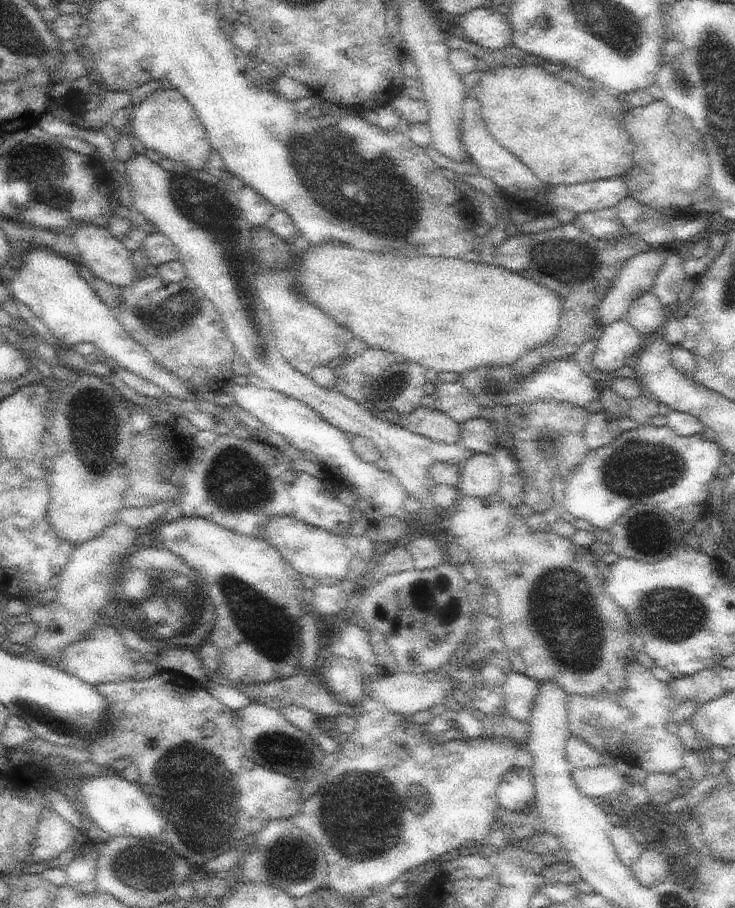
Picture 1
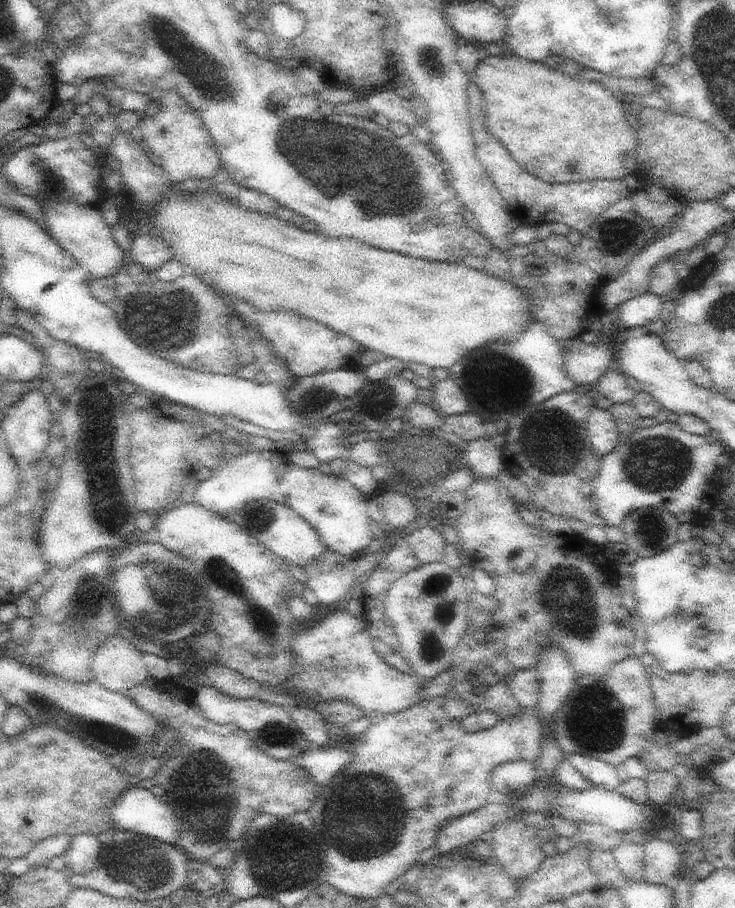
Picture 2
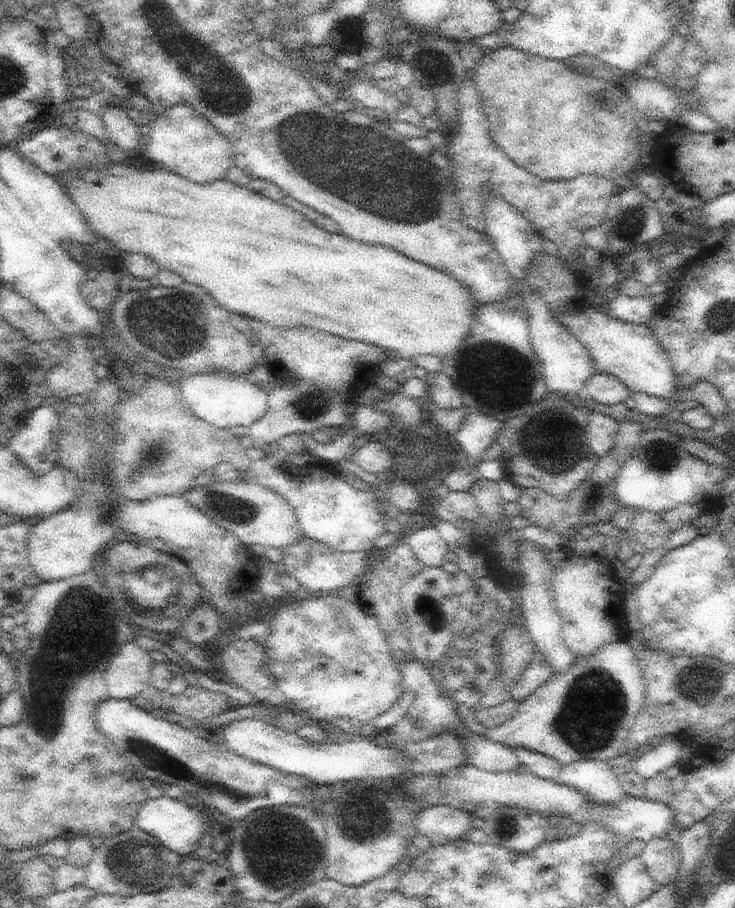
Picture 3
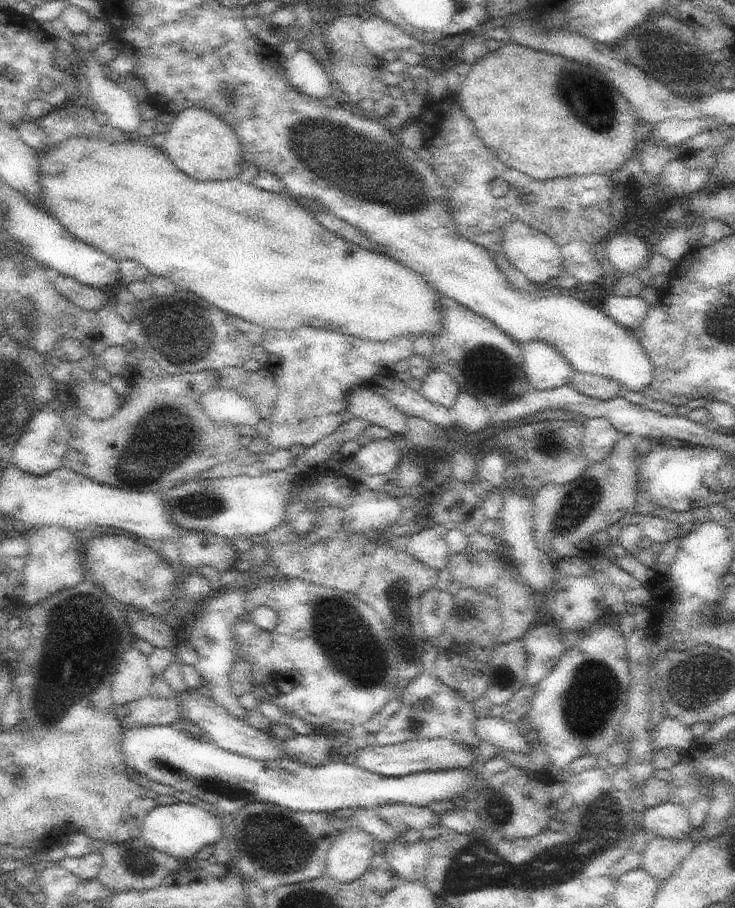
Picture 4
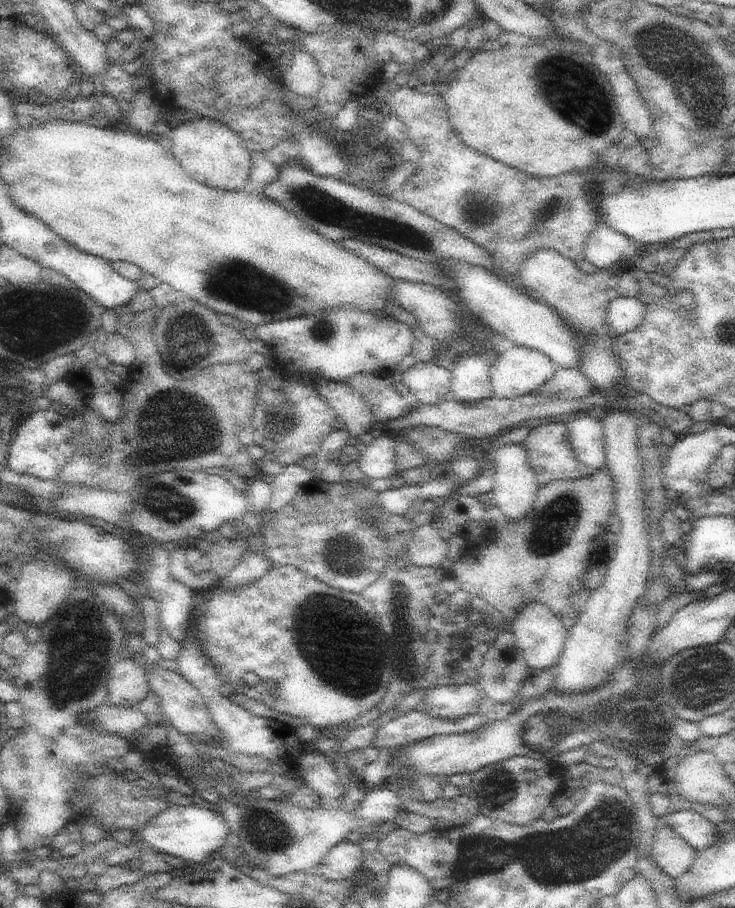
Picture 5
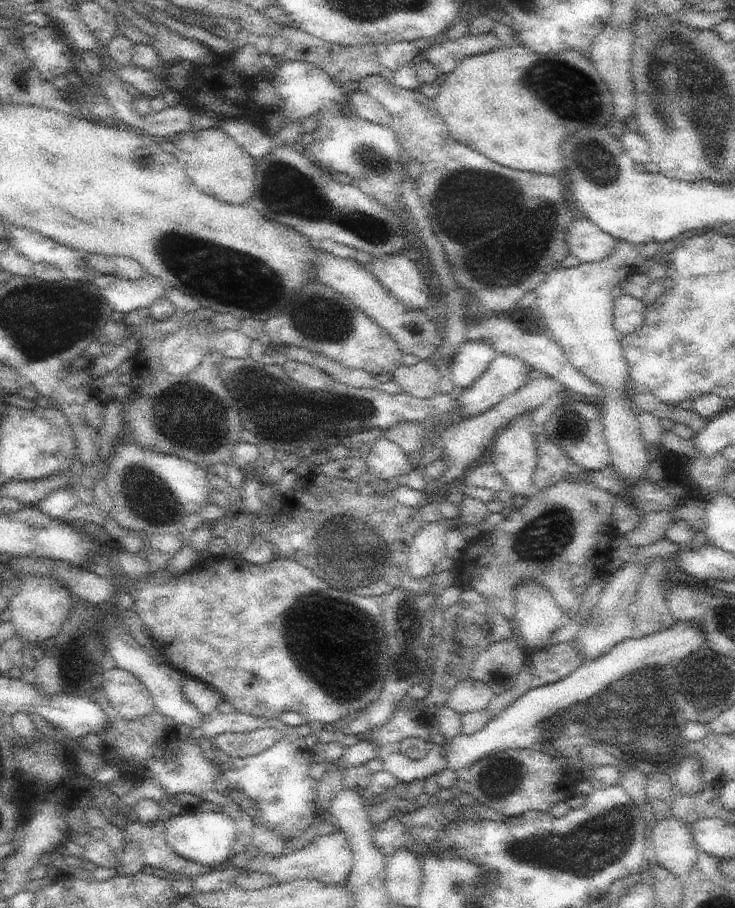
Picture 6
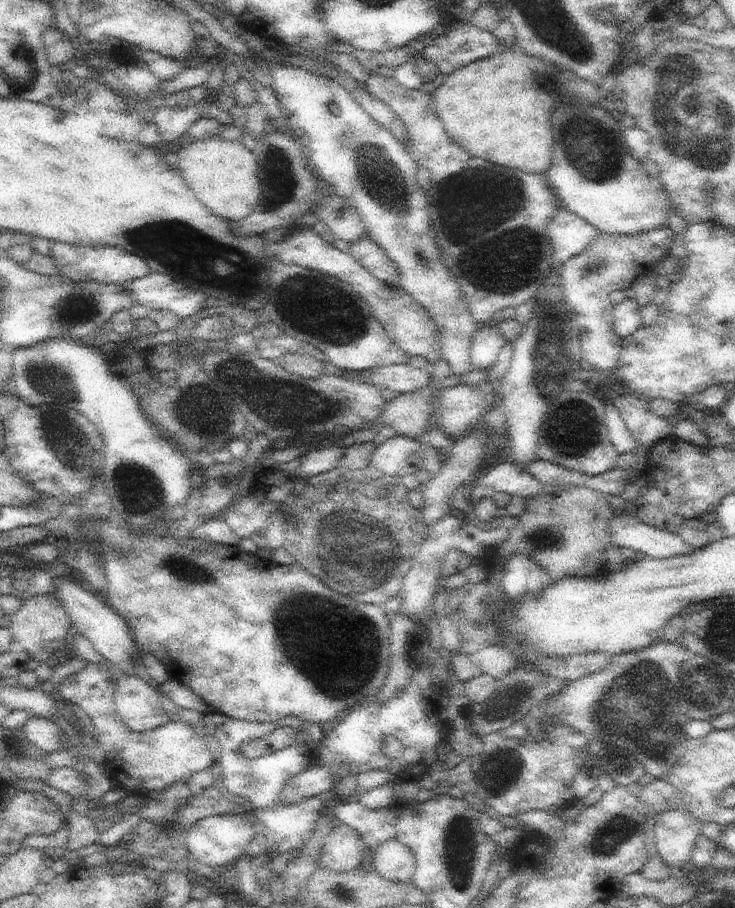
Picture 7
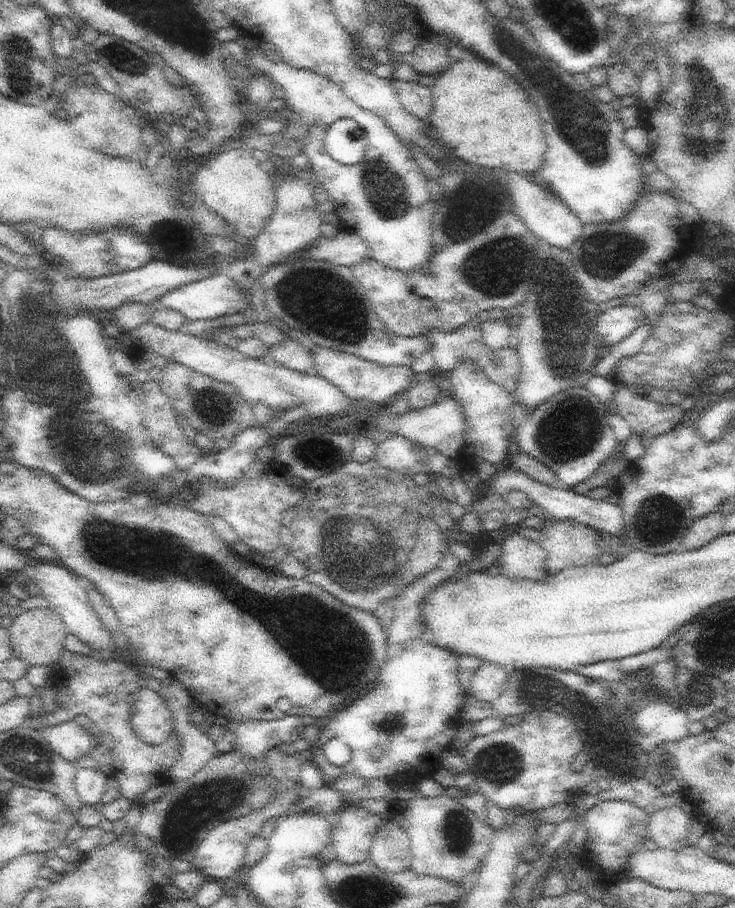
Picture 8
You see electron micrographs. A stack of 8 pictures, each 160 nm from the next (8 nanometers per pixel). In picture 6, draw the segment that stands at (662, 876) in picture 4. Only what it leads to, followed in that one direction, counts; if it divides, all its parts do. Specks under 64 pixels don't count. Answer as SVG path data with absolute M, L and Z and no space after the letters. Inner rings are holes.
M674 815L656 821L653 847L657 861L674 876L689 876L700 854L691 826Z

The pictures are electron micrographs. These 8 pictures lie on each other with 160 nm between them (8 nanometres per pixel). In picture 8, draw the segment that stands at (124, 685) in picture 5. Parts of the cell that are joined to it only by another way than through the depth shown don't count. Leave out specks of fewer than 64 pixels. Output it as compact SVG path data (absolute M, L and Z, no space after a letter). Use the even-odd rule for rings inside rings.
M144 688L134 700L131 723L136 736L151 745L162 744L173 733L175 725L172 711L163 696Z

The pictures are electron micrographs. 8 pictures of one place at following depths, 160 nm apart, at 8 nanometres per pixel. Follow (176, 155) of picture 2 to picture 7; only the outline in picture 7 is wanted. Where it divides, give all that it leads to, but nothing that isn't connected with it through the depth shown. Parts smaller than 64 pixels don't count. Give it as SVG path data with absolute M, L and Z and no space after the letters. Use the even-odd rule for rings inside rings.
M213 135L200 139L186 139L182 142L179 154L178 169L183 174L186 184L191 188L194 196L203 202L214 214L229 221L241 221L247 219L258 207L264 198L264 185L260 180L260 165L255 153L245 144L221 140Z

